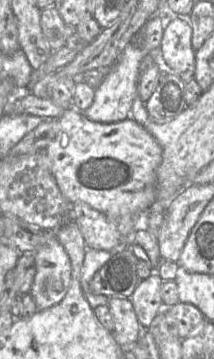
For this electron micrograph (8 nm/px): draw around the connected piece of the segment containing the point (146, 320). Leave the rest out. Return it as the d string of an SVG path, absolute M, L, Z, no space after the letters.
M151 275L140 280L129 298L141 328L148 328L155 316L164 308L161 298L162 282L159 275Z

